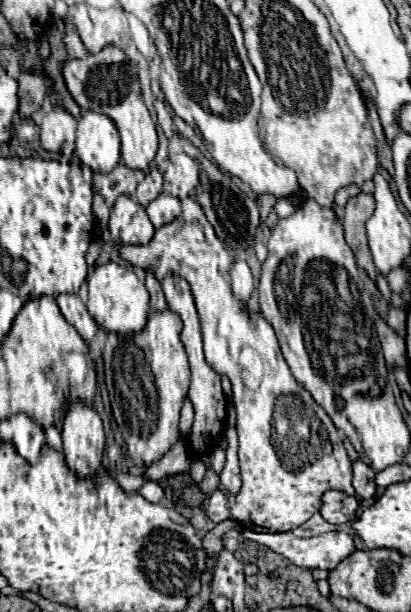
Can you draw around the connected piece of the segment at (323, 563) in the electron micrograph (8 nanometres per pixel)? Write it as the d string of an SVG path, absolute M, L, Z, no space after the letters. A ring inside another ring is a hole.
M244 530L242 532L244 538L260 542L272 550L276 550L278 554L284 554L284 558L288 558L292 564L300 566L300 568L322 568L322 570L334 570L344 558L348 558L356 548L352 542L352 536L346 532L326 532L326 534L318 534L312 538L296 538L292 532L276 532L276 534L260 534L260 532L252 532L252 530Z

